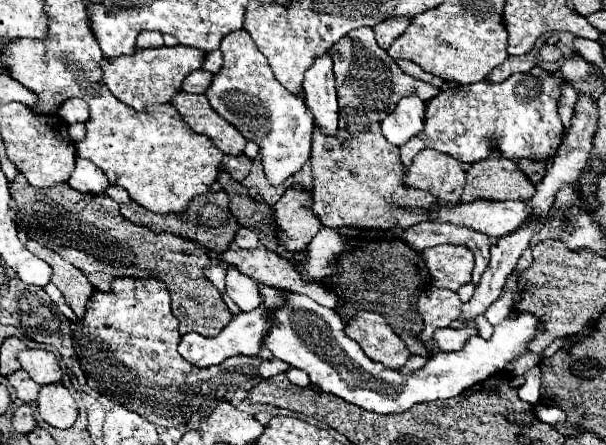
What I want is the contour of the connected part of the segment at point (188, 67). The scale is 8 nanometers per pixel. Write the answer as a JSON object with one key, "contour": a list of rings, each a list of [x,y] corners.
{"contour":[[[183,45],[161,49],[137,49],[135,55],[119,55],[119,59],[101,59],[103,81],[119,101],[131,105],[133,109],[145,111],[147,105],[169,103],[181,91],[181,81],[187,77],[187,73],[201,67],[203,57],[203,51]]]}

